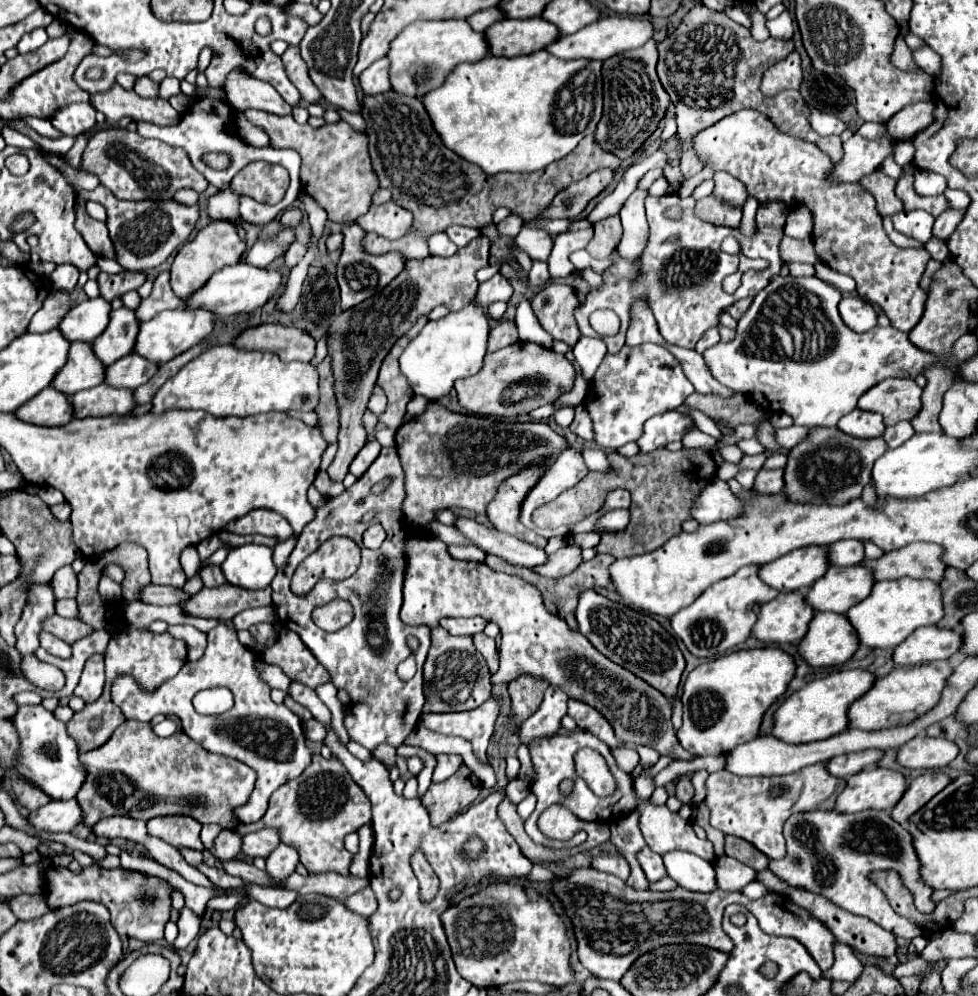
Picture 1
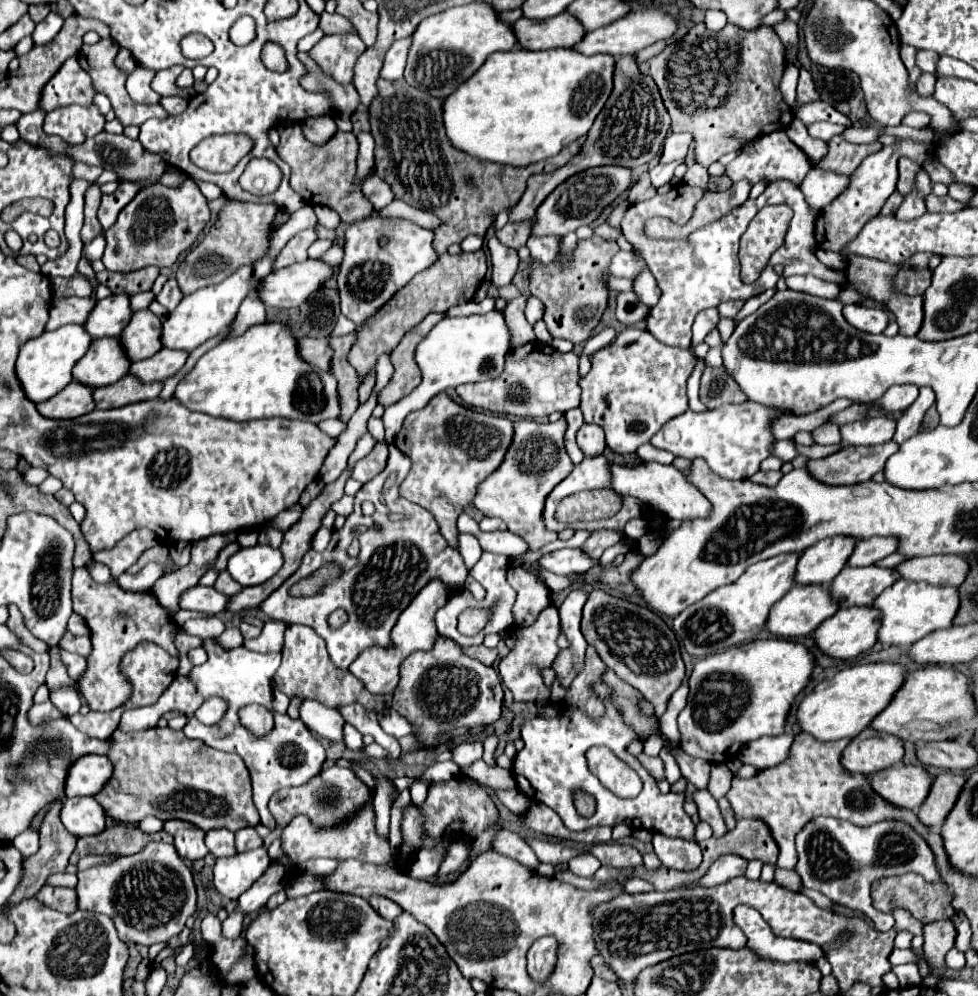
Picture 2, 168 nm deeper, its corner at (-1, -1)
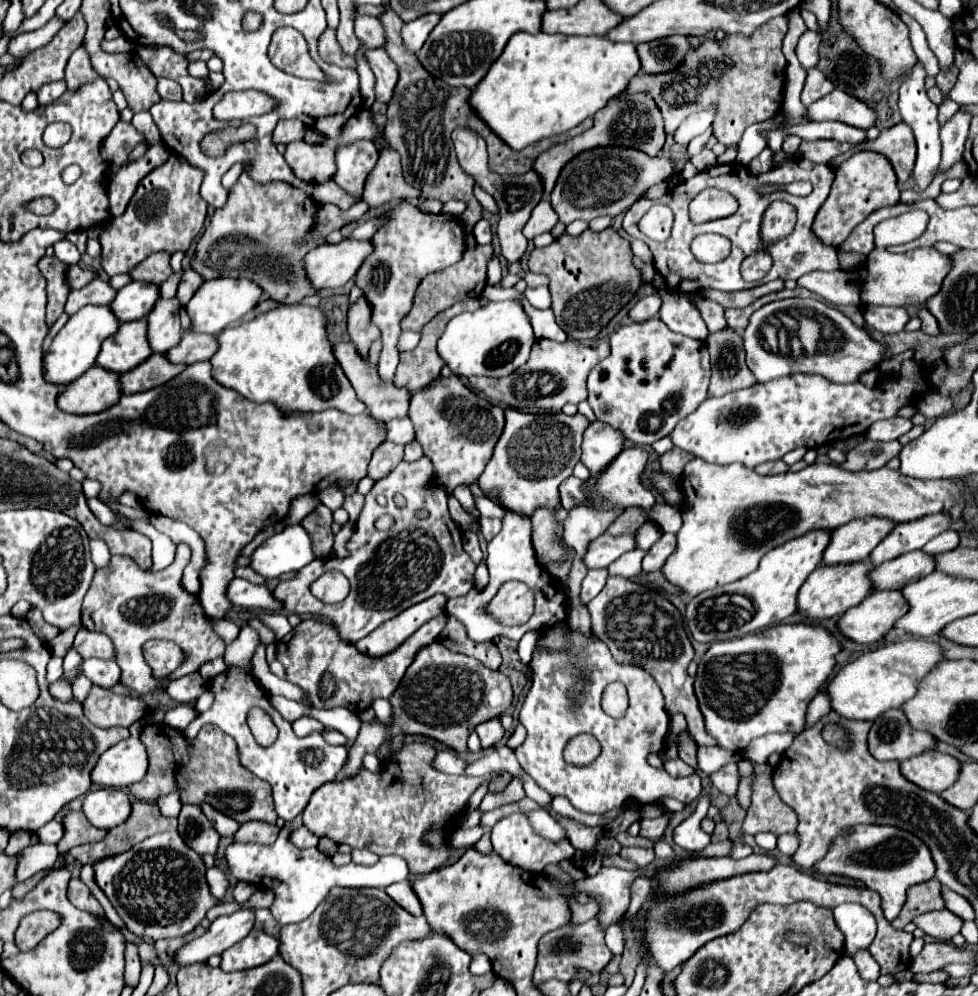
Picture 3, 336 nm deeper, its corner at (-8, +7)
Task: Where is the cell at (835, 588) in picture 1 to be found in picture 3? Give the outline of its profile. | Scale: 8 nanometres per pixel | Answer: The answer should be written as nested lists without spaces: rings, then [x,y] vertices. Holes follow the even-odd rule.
[[[917,550],[871,568],[869,580],[873,590],[901,590],[905,584],[933,572],[933,568],[933,556]]]

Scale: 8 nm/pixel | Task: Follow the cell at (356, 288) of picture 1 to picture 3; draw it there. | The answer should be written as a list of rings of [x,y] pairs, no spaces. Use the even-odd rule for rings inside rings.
[[[405,200],[387,210],[385,216],[387,220],[371,238],[373,254],[365,258],[361,270],[357,270],[353,280],[355,286],[361,288],[365,298],[369,298],[369,306],[373,306],[373,324],[381,330],[383,350],[379,358],[379,378],[383,382],[391,382],[399,364],[399,354],[395,348],[401,334],[399,322],[411,308],[415,288],[427,274],[443,270],[461,258],[461,254],[465,252],[465,232],[457,232],[455,222],[447,220],[455,216],[423,214],[417,206]]]

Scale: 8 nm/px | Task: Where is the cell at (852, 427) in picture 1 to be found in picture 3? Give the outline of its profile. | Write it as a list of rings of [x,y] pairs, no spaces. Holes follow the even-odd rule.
[[[887,418],[881,422],[875,422],[869,430],[867,430],[867,438],[869,440],[881,440],[881,442],[889,442],[889,440],[897,440],[899,436],[903,436],[905,432],[911,430],[911,420],[909,418]]]

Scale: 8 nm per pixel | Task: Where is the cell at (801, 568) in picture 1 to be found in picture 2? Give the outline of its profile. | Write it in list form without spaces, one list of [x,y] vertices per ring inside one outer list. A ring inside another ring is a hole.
[[[832,536],[810,546],[800,556],[796,570],[796,584],[818,582],[820,586],[828,586],[846,566],[854,546],[856,538],[852,536]]]

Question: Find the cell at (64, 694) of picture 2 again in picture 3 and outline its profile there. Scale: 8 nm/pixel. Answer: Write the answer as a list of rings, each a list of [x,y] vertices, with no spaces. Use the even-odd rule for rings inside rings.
[[[71,648],[65,656],[65,662],[63,662],[63,678],[73,684],[79,676],[81,676],[81,670],[79,670],[79,664],[81,664],[81,656],[75,652],[75,648]]]

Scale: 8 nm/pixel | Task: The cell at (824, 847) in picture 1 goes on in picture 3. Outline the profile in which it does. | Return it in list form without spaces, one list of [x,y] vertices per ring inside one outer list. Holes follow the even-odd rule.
[[[865,824],[851,826],[845,830],[845,834],[833,838],[827,856],[815,862],[813,870],[821,876],[845,876],[861,882],[863,886],[869,886],[869,890],[877,890],[877,894],[881,894],[881,910],[885,918],[893,922],[901,912],[907,888],[919,882],[927,882],[935,876],[935,862],[929,854],[929,848],[915,834],[909,834],[897,826]]]

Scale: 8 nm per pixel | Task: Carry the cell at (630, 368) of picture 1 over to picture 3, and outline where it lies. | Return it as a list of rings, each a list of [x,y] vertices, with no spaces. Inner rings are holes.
[[[659,318],[623,324],[611,334],[611,354],[587,378],[589,404],[597,420],[623,432],[637,446],[667,436],[709,394],[709,352],[705,342],[669,330]]]

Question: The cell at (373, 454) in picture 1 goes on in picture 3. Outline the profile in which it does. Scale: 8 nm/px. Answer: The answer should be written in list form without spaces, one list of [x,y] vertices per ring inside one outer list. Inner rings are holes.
[[[383,442],[375,452],[369,462],[367,476],[373,480],[381,480],[387,476],[399,462],[403,460],[403,446],[393,444],[393,442]]]

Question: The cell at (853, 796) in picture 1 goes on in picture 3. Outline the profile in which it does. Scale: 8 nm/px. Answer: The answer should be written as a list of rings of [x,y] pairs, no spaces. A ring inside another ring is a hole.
[[[925,752],[901,762],[901,774],[915,786],[929,792],[943,792],[957,780],[961,764],[957,758],[941,752]]]

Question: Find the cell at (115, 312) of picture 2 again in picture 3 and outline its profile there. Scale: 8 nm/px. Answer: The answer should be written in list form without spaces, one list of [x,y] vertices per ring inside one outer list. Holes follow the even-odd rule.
[[[129,282],[117,292],[111,310],[119,318],[119,322],[141,320],[151,312],[157,298],[159,298],[159,288],[155,284]]]

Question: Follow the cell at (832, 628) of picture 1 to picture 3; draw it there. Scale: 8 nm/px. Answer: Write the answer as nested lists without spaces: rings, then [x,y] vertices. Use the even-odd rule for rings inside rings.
[[[897,590],[871,592],[861,604],[849,608],[839,620],[839,632],[859,644],[873,644],[881,640],[897,618],[909,610],[905,598]]]

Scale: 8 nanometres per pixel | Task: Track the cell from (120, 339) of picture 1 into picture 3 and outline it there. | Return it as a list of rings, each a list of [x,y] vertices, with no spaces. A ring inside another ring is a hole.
[[[177,298],[157,300],[157,306],[153,306],[153,310],[147,314],[147,338],[149,338],[151,350],[159,352],[159,354],[167,352],[175,344],[179,344],[179,340],[181,340],[181,322],[179,322],[179,302],[177,302]]]

